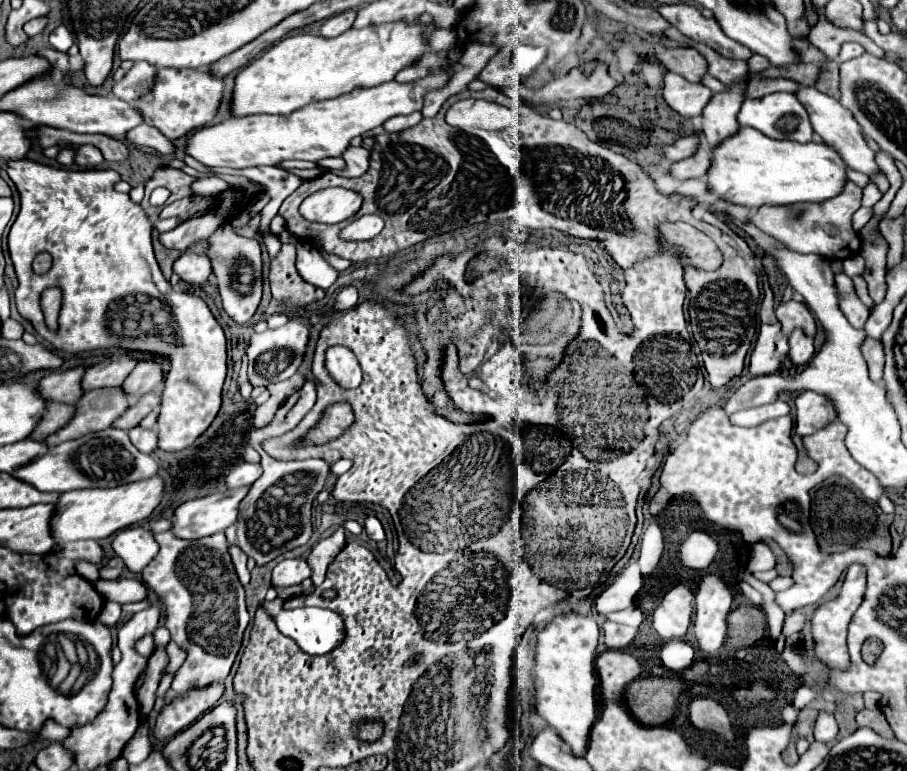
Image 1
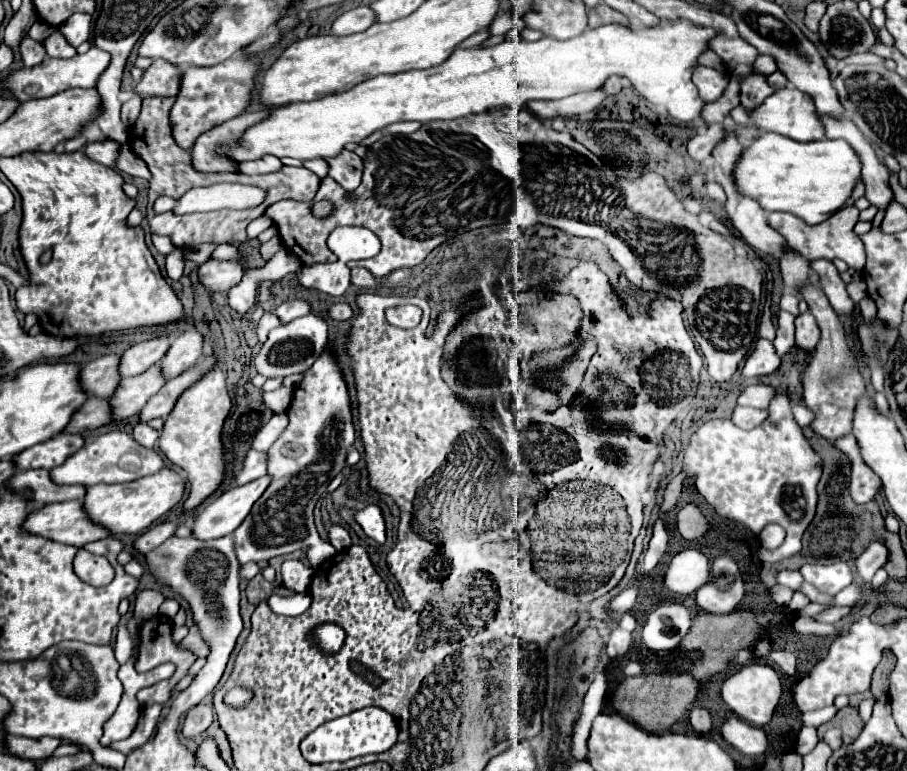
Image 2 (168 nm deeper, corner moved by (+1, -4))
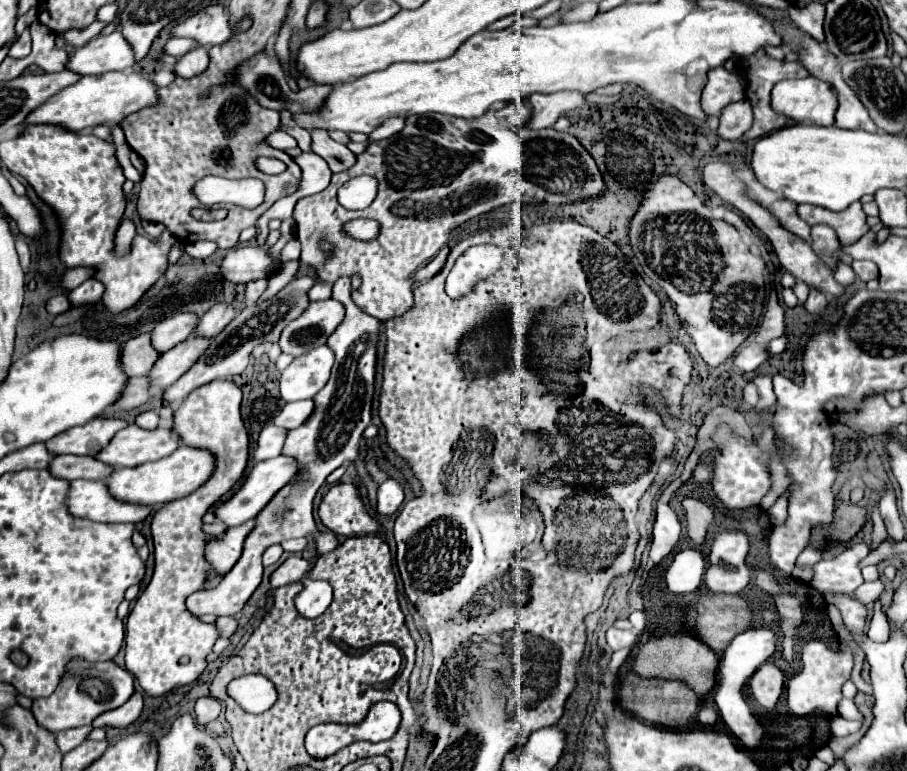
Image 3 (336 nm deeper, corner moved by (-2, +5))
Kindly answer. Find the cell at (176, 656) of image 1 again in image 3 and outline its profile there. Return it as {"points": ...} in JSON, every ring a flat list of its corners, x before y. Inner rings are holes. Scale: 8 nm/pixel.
{"points":[[220,616,220,618,216,618,214,624,216,624,218,630,220,630,220,638,230,638,232,632,236,630,236,624,238,624,238,622,236,622,232,616]]}

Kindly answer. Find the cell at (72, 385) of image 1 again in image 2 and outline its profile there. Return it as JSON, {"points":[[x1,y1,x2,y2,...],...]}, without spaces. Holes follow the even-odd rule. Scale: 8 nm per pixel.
{"points":[[109,354,101,356,81,369,81,387,89,391,91,397,109,397,113,389,121,383,121,373,117,373,120,356]]}

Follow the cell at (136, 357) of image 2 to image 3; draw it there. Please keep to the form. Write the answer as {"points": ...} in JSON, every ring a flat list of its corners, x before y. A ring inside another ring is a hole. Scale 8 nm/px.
{"points":[[174,314,166,320,162,320,154,330,152,330,152,346,158,352,166,352,172,346,176,346,178,342,186,340,194,328,196,328,198,316,196,314]]}

